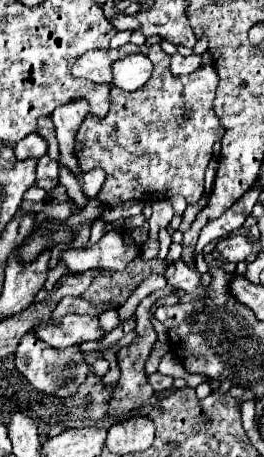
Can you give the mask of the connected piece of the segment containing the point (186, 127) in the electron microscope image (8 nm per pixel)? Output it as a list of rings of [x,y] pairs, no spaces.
[[[159,45],[137,47],[137,53],[147,53],[153,61],[155,71],[151,79],[137,91],[121,91],[111,89],[111,109],[105,117],[93,117],[89,113],[81,123],[77,137],[75,137],[75,157],[83,171],[91,171],[95,167],[105,171],[105,183],[97,193],[97,199],[105,207],[117,207],[127,201],[143,201],[153,203],[161,199],[169,199],[173,195],[185,197],[187,203],[197,203],[203,195],[203,173],[211,159],[213,143],[223,137],[221,121],[213,111],[215,87],[217,87],[217,73],[211,65],[201,67],[189,75],[175,77],[169,71],[169,55],[163,53]]]

